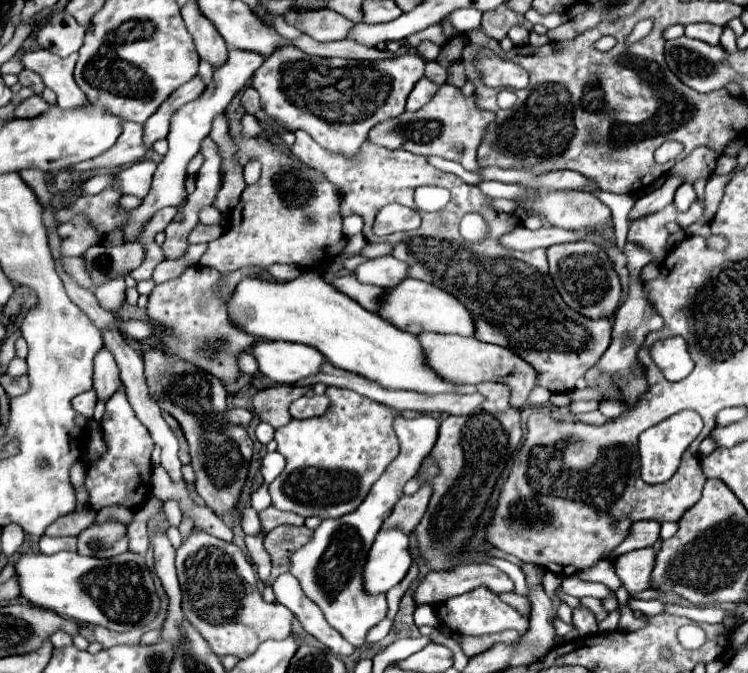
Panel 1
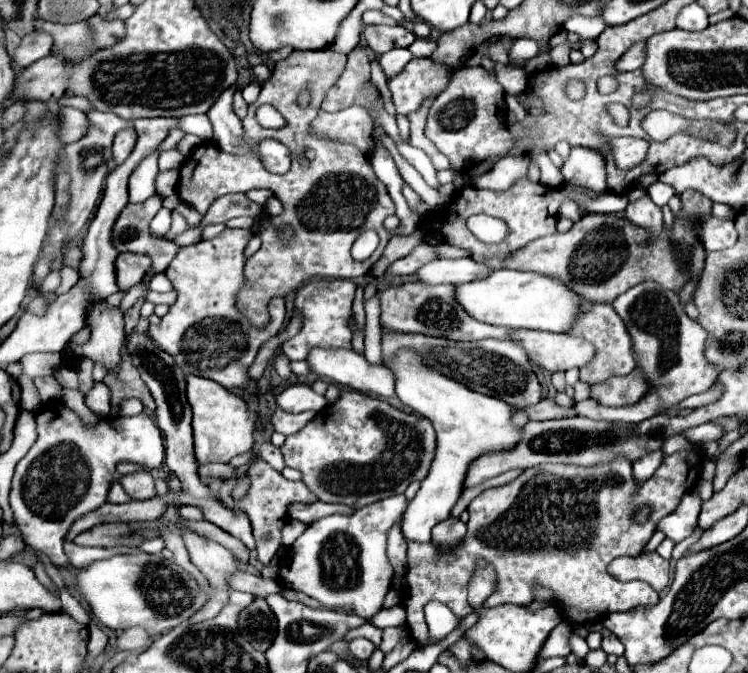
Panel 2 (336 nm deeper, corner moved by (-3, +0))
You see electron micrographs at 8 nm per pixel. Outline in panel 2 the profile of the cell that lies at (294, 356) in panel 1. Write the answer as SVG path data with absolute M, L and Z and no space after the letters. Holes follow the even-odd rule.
M315 347L309 351L307 359L309 363L309 369L311 373L315 373L317 377L325 379L325 381L331 381L331 383L337 383L341 387L349 387L349 389L357 389L357 391L363 391L363 393L375 393L379 397L393 397L395 391L393 391L393 375L389 375L389 369L385 369L383 365L369 365L365 361L363 355L351 351L351 349L323 349L323 347Z

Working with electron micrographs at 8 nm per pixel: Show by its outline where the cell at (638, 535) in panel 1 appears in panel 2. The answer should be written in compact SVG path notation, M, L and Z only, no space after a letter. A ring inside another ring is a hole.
M689 491L685 495L685 501L681 501L681 507L677 507L677 511L673 511L671 515L663 517L657 529L663 531L665 537L673 539L675 543L683 541L697 527L697 515L701 511L701 503L703 503L701 497L695 491Z

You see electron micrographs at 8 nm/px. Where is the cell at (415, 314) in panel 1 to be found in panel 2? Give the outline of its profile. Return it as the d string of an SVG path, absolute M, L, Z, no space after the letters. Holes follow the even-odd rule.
M511 269L491 271L483 279L475 279L469 283L455 285L455 299L473 319L477 319L481 323L503 325L509 329L537 329L537 331L553 331L553 333L567 331L575 323L577 315L583 311L583 305L587 305L587 301L583 301L581 297L575 297L557 279L549 279L541 273L521 273L521 271L511 271Z

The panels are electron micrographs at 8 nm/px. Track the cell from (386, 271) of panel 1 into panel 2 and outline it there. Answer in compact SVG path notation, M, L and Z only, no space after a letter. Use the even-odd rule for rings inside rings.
M433 259L425 263L415 275L421 283L439 285L439 283L465 283L469 279L477 279L477 275L485 275L489 267L475 263L473 259Z

